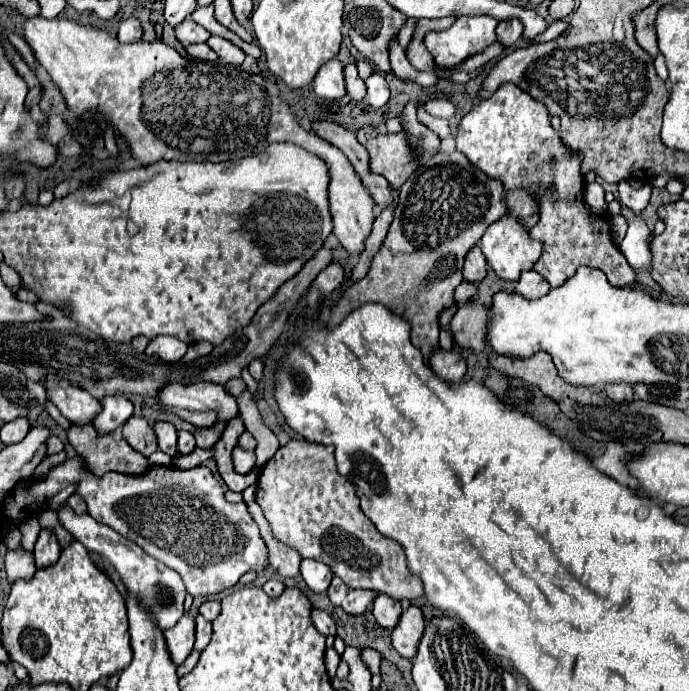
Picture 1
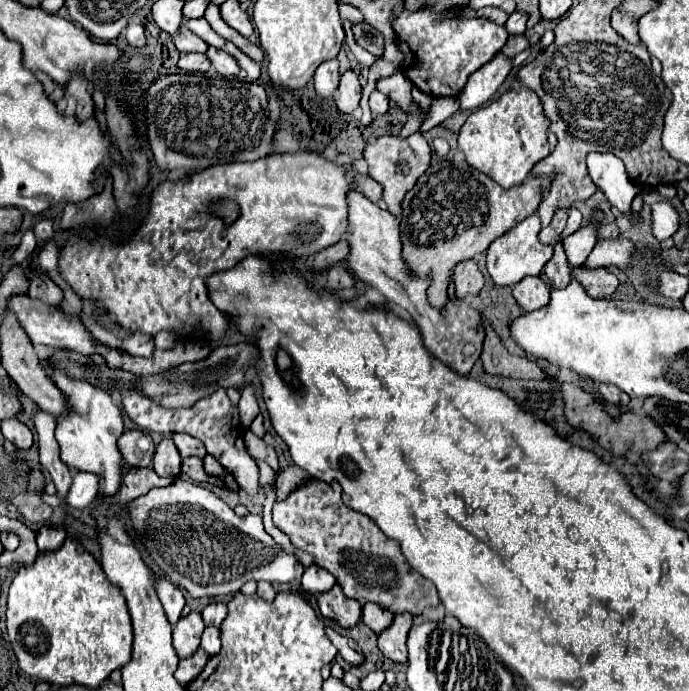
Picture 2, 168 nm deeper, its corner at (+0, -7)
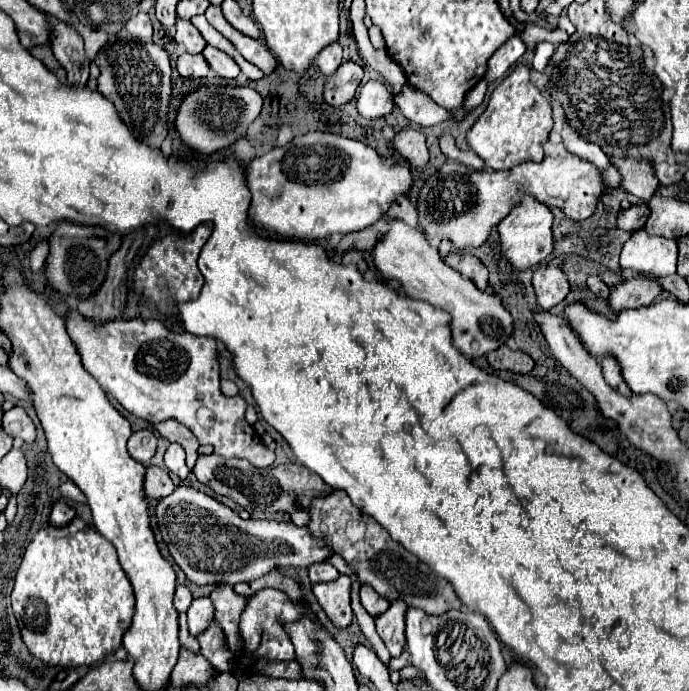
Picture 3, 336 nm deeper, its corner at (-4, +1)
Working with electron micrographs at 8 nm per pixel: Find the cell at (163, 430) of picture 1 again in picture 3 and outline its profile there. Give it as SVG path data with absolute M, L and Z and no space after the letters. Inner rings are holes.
M170 444L170 448L166 450L166 454L164 454L164 464L166 464L166 468L170 470L170 472L174 472L178 478L186 478L188 476L188 466L186 466L186 462L184 462L184 458L186 458L186 454L184 454L184 448L180 448L180 444Z

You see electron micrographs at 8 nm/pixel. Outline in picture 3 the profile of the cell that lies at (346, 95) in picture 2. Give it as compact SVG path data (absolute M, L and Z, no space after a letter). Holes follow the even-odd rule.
M344 62L324 84L324 100L330 106L342 106L354 98L354 92L362 80L362 66L356 62Z

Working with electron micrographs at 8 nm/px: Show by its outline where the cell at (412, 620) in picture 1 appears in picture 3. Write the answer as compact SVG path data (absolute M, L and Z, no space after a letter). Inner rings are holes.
M394 600L386 612L374 618L376 622L376 632L384 640L386 648L390 650L392 656L400 656L406 644L404 636L404 616L406 616L406 604L404 600Z

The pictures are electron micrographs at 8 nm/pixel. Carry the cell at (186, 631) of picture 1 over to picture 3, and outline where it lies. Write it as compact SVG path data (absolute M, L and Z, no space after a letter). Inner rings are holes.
M194 598L188 608L188 626L190 634L198 636L208 628L208 624L214 620L214 604L210 598Z

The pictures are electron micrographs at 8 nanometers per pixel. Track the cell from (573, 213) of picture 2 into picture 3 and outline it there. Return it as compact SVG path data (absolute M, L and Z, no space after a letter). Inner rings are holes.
M524 194L524 198L510 210L508 218L504 218L498 224L498 232L500 232L502 254L518 270L532 268L532 266L540 264L552 252L552 246L554 246L554 240L552 240L552 212L550 212L548 206L540 204L530 194Z

